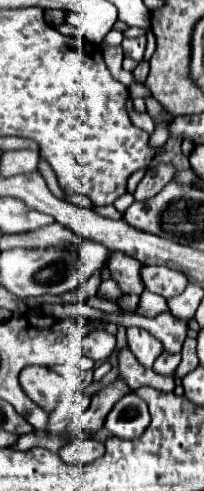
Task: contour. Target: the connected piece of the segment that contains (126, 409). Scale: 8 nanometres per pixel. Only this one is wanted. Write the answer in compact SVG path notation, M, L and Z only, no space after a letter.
M131 392L123 396L107 414L105 428L117 438L133 440L145 432L149 422L151 422L151 416L147 410L147 402L141 400L135 392Z

